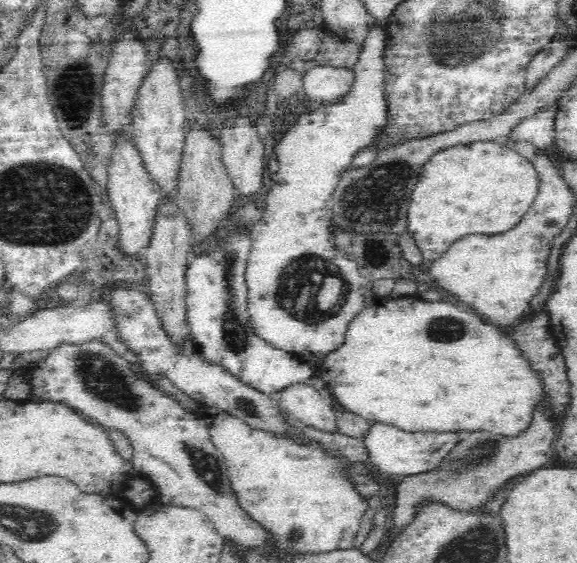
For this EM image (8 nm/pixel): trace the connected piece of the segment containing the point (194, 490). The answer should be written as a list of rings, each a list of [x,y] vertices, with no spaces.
[[[90,340],[60,342],[49,349],[46,357],[38,358],[19,370],[26,375],[25,379],[29,383],[29,401],[56,401],[68,407],[76,407],[72,411],[86,419],[90,425],[98,425],[102,429],[116,429],[125,435],[133,449],[134,459],[131,459],[131,463],[134,473],[142,474],[150,480],[160,495],[159,501],[166,505],[201,511],[220,535],[238,547],[271,544],[269,533],[265,533],[254,520],[246,516],[243,509],[239,508],[234,490],[230,486],[225,458],[211,442],[206,420],[200,413],[186,409],[178,400],[152,385],[152,382],[132,365],[134,364],[131,361],[120,356],[106,342]]]

